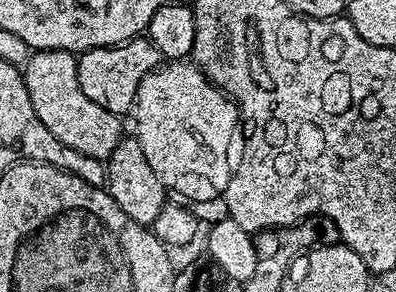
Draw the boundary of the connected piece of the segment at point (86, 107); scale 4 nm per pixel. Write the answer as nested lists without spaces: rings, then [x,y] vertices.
[[[35,50],[24,64],[24,78],[36,117],[40,117],[52,137],[99,161],[105,160],[118,147],[124,135],[123,120],[96,105],[96,101],[88,101],[88,97],[84,97],[84,89],[80,89],[78,80],[75,52]]]

